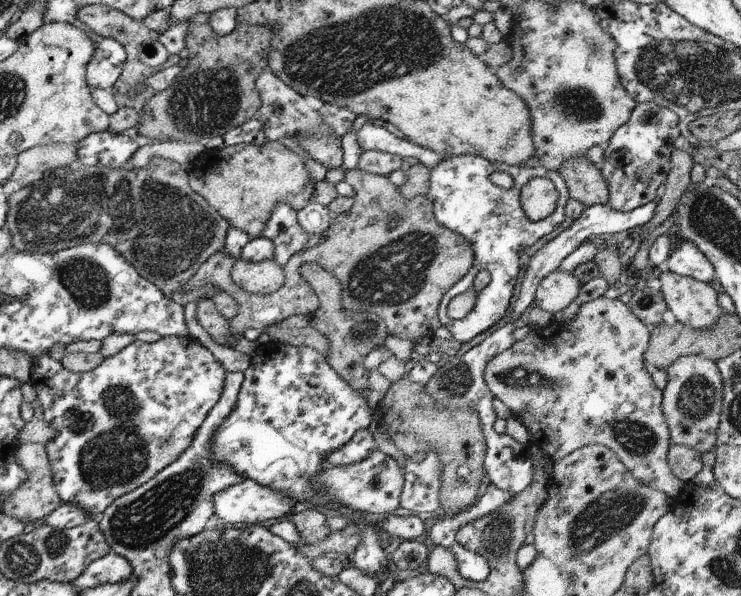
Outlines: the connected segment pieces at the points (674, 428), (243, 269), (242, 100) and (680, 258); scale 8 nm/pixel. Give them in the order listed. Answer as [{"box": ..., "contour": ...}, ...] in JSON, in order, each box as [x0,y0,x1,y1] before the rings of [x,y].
[{"box":[662,354,723,456],"contour":[[[690,354],[675,360],[667,369],[662,414],[669,428],[671,445],[691,447],[702,456],[718,445],[717,434],[723,403],[723,378],[713,356]]]},{"box":[231,260,286,295],"contour":[[[240,260],[232,267],[231,279],[249,293],[271,295],[282,288],[282,282],[286,282],[286,272],[282,272],[275,260]]]},{"box":[138,22,276,141],"contour":[[[192,22],[187,28],[186,46],[189,49],[189,62],[183,71],[176,76],[164,92],[155,93],[140,110],[138,130],[143,139],[157,140],[170,138],[170,141],[194,141],[194,138],[214,138],[222,136],[228,130],[242,126],[248,120],[256,118],[263,107],[263,98],[257,81],[260,75],[269,68],[269,56],[276,38],[276,24],[237,23],[236,28],[226,35],[219,36],[209,23]]]},{"box":[664,240,716,285],"contour":[[[683,240],[667,258],[664,269],[672,272],[690,276],[694,280],[716,285],[712,263],[700,252],[700,248],[690,242]]]}]

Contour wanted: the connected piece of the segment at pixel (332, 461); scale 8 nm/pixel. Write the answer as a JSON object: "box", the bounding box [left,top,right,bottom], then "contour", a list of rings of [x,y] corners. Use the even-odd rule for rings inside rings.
{"box":[324,429,376,466],"contour":[[[362,429],[356,432],[342,448],[330,452],[324,458],[324,462],[327,463],[327,466],[350,466],[350,464],[364,460],[366,456],[369,457],[376,446],[370,430]]]}

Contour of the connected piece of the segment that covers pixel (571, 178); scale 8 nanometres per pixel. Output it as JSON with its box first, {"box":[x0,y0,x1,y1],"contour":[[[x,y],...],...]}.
{"box":[557,158,608,206],"contour":[[[588,158],[568,160],[557,171],[566,183],[569,196],[582,202],[584,206],[605,205],[608,202],[607,183]]]}

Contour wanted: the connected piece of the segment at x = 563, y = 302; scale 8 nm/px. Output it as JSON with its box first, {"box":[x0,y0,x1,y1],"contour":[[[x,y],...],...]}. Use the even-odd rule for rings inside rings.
{"box":[534,270,581,317],"contour":[[[556,270],[544,276],[536,288],[534,304],[543,311],[551,312],[555,317],[564,310],[578,292],[581,282],[566,270]]]}

